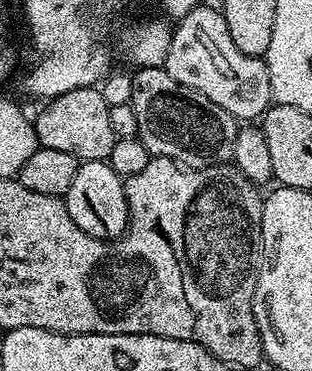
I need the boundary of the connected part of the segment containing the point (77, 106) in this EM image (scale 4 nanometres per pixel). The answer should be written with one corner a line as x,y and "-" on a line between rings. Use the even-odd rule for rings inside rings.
98,87
69,90
69,94
61,94
46,101
42,105
39,117
34,117
35,136
39,139
39,147
49,150
62,150
65,154
73,154
80,162
84,160
107,160
110,157
117,137
113,134
113,125
109,122
110,106
99,93

